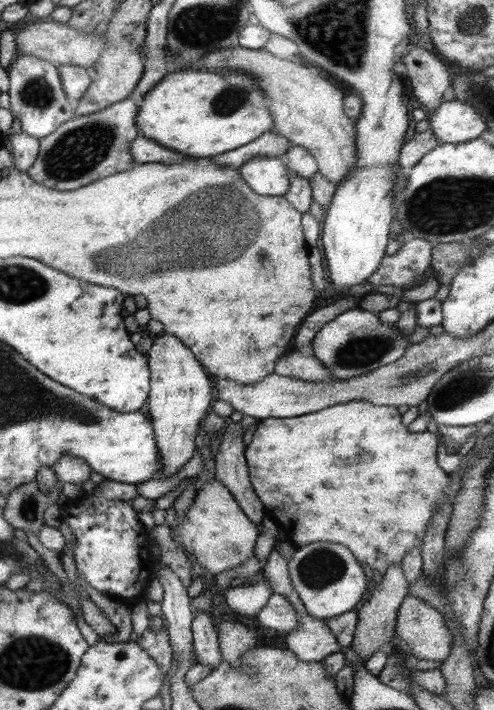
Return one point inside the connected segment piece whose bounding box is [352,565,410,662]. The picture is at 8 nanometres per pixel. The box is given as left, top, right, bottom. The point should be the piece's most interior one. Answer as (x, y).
(377, 619)

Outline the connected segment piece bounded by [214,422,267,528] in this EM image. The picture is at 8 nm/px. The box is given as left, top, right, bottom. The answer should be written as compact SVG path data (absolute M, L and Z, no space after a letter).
M242 422L226 426L221 444L215 455L216 474L226 489L244 512L244 515L260 528L262 520L267 516L262 502L255 494L249 477L249 468L244 446L245 426Z

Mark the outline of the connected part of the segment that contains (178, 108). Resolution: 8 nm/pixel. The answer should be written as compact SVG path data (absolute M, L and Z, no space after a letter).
M195 67L162 78L143 98L135 125L146 138L186 157L214 158L253 142L274 128L263 92L250 75Z

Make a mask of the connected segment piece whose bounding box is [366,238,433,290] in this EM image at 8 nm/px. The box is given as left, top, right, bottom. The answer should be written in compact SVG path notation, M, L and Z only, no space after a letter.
M406 240L393 255L386 255L366 281L370 285L390 285L397 289L412 288L412 281L420 278L431 265L432 243Z

